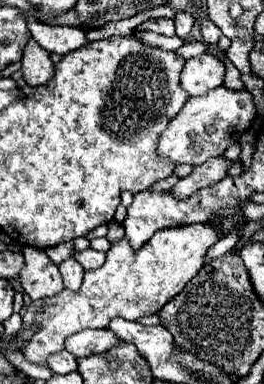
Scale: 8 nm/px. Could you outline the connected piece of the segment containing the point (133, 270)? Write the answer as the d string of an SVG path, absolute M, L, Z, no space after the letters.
M193 223L193 225L183 225L183 227L169 227L169 229L161 229L155 233L155 237L151 237L141 249L133 249L127 241L127 237L115 241L111 245L111 249L105 253L107 259L103 263L103 267L93 269L93 271L85 271L85 281L83 287L79 291L69 291L63 289L59 295L51 297L51 299L37 299L33 301L25 315L23 315L23 329L27 329L29 325L41 323L37 335L31 337L31 341L25 343L23 347L23 355L27 361L31 363L39 363L45 365L45 357L51 353L57 353L63 349L63 341L65 337L83 331L83 329L105 329L105 325L109 325L109 321L117 315L125 317L125 319L139 319L143 315L153 315L157 313L169 299L173 299L177 293L181 293L181 289L189 283L191 277L197 275L197 271L203 267L205 257L207 257L207 249L211 245L217 243L221 235L221 229L215 223Z

